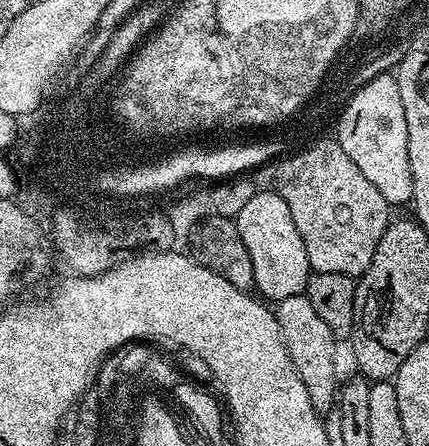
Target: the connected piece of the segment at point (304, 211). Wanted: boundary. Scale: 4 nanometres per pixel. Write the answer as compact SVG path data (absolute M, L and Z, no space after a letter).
M328 137L320 145L311 146L305 155L291 154L281 158L275 167L274 190L282 197L282 201L286 201L290 217L294 217L298 237L302 237L306 245L309 268L315 273L346 273L353 277L363 275L370 261L374 261L374 249L378 249L378 241L382 241L382 233L386 233L390 222L390 204L382 197L382 193L378 193L378 189L366 181L358 165L346 157L340 144Z

